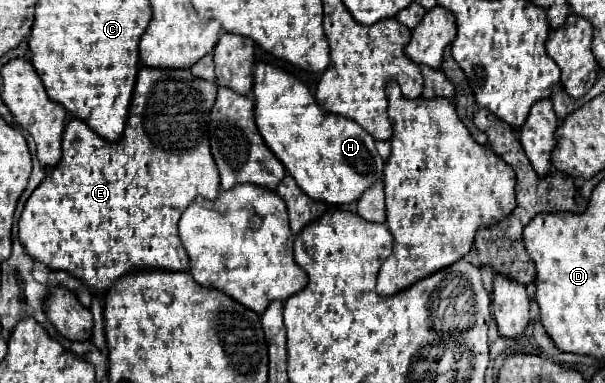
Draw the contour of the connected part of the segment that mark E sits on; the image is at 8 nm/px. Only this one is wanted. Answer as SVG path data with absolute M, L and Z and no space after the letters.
M140 68L138 72L138 80L136 80L136 88L134 88L134 98L132 98L132 108L130 108L130 116L126 122L126 130L122 134L122 138L118 142L106 142L104 138L100 138L98 134L94 134L82 120L70 120L66 130L64 130L64 142L62 142L62 160L58 162L58 166L54 168L52 176L48 176L28 198L24 212L20 216L20 242L24 244L24 250L30 258L40 260L44 266L48 266L50 270L64 270L68 274L72 274L76 280L80 280L84 286L88 286L90 290L94 290L94 294L106 294L112 284L126 276L126 274L134 274L136 270L168 270L168 272L184 272L188 270L188 254L178 238L178 220L182 216L182 212L186 210L186 206L190 202L194 202L196 196L208 198L208 200L216 200L218 198L218 190L220 190L220 182L218 182L218 170L214 166L214 158L210 154L210 142L208 142L208 130L206 130L206 122L208 122L208 114L214 106L214 98L216 98L216 90L218 86L214 82L206 82L206 80L198 80L190 74L190 70L150 70L150 68Z

